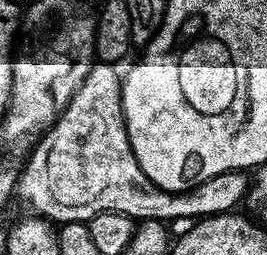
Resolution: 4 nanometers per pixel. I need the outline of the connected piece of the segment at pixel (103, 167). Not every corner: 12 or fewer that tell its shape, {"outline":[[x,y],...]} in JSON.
{"outline":[[96,62],[16,184],[57,225],[231,212],[247,171],[187,192],[138,166],[121,73]]}

